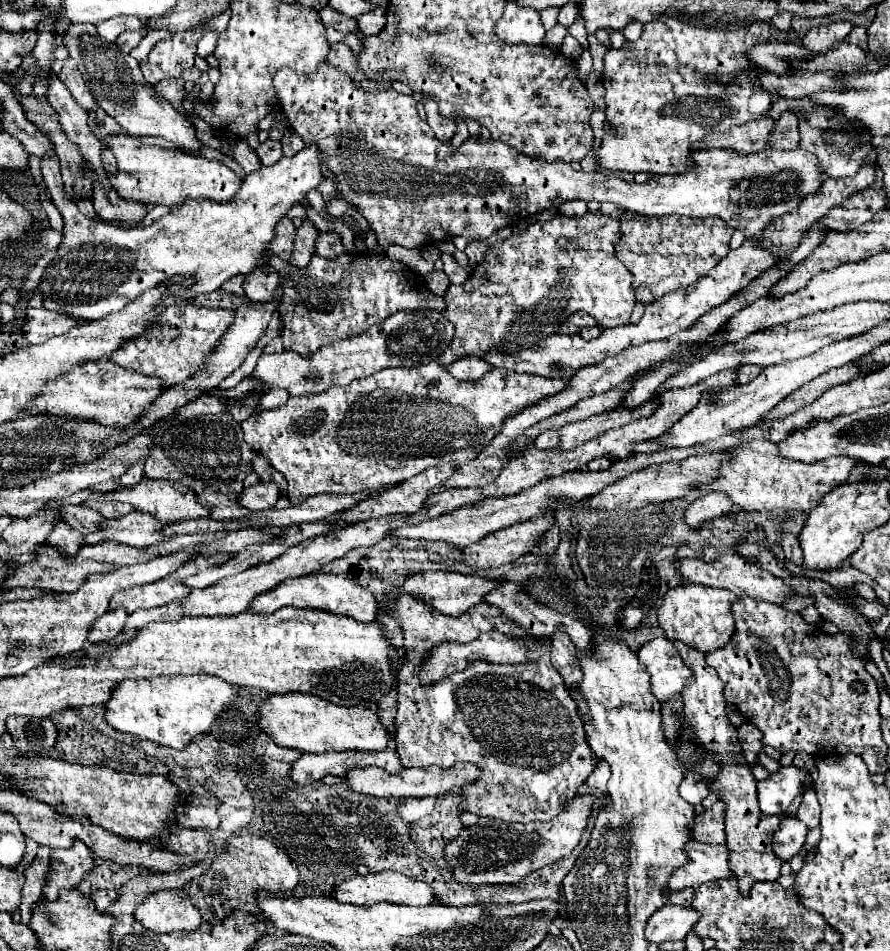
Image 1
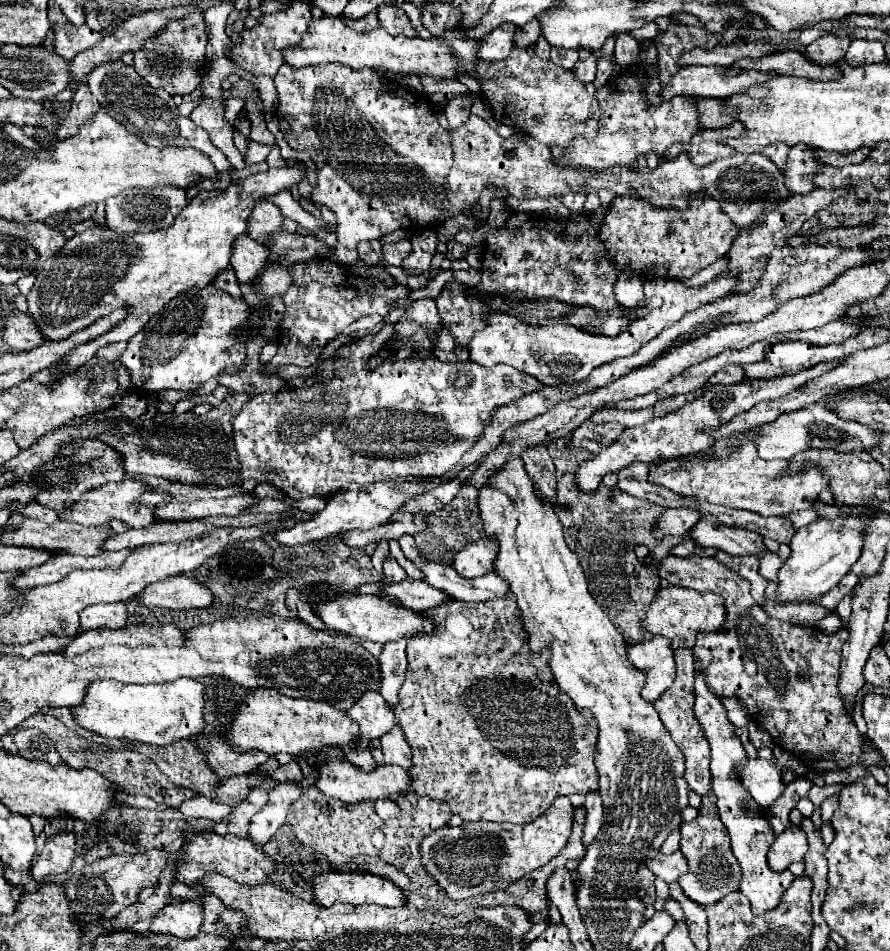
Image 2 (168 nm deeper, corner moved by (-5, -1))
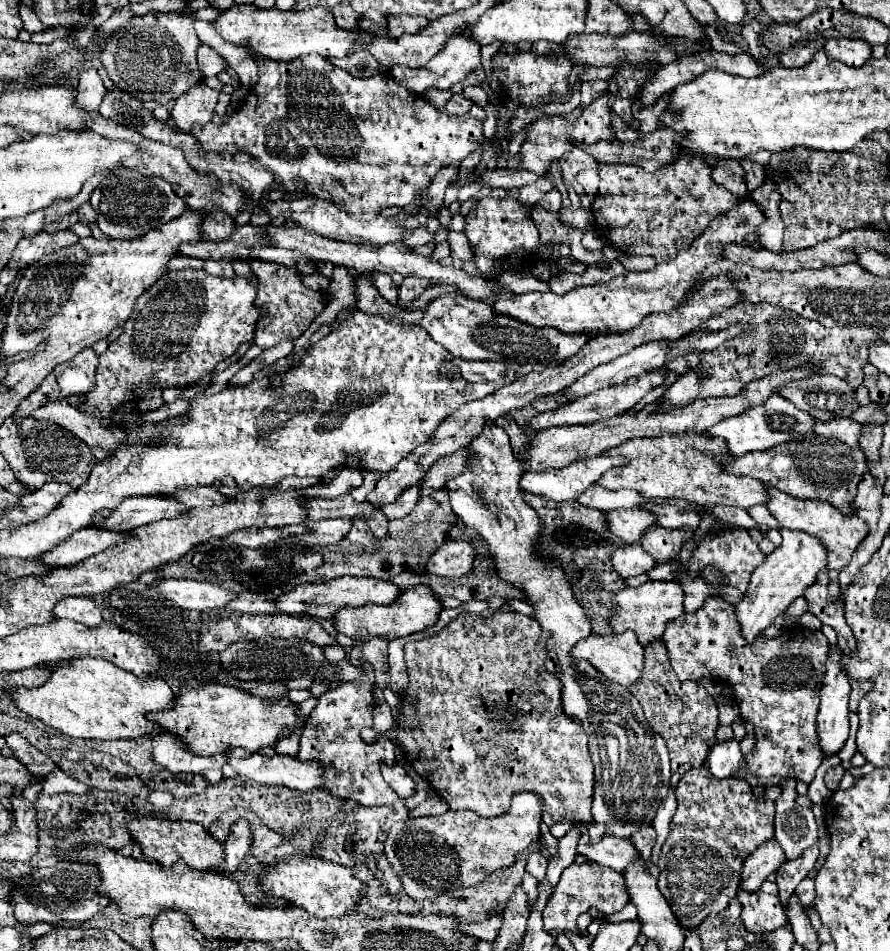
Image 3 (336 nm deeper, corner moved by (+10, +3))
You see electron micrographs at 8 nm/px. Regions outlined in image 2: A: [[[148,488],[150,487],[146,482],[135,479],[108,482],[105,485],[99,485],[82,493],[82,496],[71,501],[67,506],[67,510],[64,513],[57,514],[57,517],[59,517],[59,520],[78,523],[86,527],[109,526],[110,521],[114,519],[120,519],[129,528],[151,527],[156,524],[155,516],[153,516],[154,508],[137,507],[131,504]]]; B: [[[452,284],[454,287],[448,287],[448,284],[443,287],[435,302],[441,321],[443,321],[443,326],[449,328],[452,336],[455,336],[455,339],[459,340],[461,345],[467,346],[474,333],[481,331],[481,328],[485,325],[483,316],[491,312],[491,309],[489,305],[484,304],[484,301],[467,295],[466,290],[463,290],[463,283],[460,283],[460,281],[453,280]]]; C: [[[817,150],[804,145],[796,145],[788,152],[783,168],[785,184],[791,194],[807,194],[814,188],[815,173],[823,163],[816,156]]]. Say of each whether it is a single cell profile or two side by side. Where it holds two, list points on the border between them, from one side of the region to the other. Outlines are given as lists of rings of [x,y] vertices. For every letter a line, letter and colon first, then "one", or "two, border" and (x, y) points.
A: one
B: one
C: one

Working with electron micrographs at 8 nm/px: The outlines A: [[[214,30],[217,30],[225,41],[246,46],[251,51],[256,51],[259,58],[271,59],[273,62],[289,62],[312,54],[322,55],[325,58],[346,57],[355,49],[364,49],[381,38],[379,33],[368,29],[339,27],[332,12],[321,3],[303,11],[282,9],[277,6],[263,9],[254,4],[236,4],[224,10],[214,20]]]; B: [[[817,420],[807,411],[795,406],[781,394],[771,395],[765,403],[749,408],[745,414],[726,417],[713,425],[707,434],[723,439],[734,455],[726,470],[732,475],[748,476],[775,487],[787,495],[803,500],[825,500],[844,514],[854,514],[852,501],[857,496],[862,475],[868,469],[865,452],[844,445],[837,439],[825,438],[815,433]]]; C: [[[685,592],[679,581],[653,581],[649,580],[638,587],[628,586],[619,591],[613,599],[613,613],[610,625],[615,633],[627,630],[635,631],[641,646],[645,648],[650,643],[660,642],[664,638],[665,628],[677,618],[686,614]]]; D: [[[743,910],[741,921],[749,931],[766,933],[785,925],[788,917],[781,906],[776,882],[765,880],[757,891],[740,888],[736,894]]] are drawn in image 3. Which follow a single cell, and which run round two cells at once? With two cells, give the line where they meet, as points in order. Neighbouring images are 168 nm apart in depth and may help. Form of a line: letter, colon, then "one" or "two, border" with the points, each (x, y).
A: one
B: two, border (814, 433), (792, 438), (764, 450), (753, 450), (734, 458)
C: one
D: one

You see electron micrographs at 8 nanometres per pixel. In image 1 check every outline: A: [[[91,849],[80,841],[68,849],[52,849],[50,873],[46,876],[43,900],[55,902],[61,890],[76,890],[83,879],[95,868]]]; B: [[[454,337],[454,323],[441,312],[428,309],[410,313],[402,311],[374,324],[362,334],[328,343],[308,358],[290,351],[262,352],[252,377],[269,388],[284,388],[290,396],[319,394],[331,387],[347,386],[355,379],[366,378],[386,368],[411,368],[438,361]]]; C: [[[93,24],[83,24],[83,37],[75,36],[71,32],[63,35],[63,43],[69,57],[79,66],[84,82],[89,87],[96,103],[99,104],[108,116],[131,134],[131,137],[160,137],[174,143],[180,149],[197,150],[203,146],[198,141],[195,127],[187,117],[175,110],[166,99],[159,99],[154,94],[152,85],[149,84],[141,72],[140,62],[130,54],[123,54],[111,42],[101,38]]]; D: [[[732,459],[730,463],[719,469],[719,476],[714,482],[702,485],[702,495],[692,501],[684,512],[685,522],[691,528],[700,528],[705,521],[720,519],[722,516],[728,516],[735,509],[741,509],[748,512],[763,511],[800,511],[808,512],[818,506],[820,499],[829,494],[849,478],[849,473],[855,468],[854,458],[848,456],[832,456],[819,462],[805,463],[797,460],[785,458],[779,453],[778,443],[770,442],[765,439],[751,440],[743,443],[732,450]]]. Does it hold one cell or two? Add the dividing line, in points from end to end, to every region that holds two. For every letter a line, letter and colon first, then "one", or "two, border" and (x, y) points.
A: one
B: one
C: one
D: two, border (702, 493), (722, 490), (730, 498), (731, 504), (735, 508)

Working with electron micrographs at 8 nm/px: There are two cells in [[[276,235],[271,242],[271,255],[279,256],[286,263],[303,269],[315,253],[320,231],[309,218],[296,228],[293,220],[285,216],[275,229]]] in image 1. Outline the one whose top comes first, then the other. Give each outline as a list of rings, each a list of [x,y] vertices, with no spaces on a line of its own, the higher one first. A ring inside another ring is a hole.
[[[285,216],[277,224],[275,232],[275,238],[269,248],[271,255],[279,256],[286,263],[290,263],[293,259],[295,238],[297,236],[297,228],[294,226],[293,220]]]
[[[309,218],[303,220],[303,224],[297,228],[293,259],[290,262],[292,265],[301,270],[309,264],[311,256],[315,253],[319,233],[320,231],[317,230],[315,224]]]

